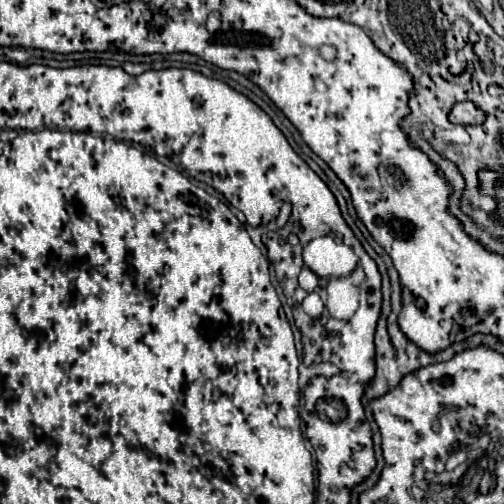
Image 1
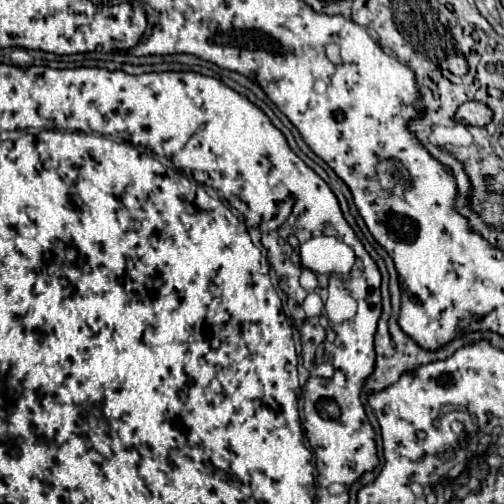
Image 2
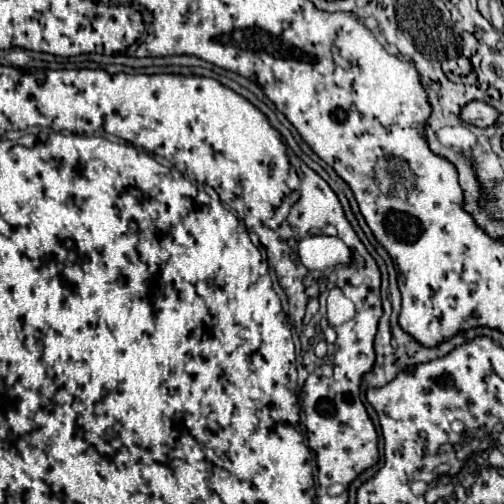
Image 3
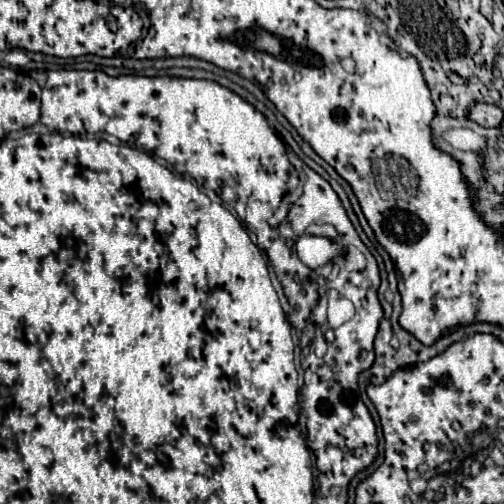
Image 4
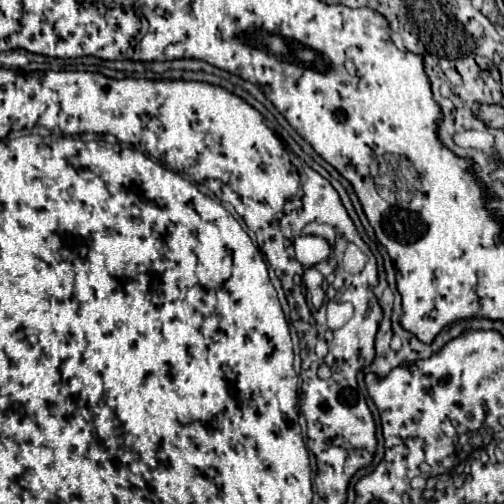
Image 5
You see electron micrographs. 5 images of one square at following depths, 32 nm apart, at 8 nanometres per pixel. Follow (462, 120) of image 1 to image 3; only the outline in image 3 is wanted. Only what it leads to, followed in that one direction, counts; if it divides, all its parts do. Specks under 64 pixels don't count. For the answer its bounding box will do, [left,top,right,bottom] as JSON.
[462,102,498,128]

